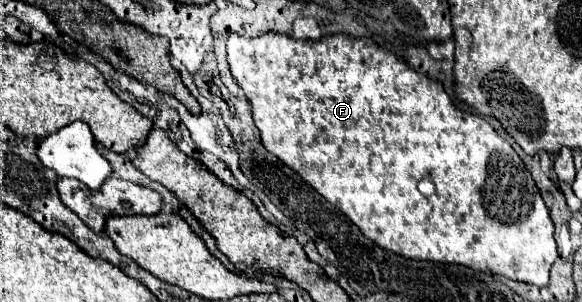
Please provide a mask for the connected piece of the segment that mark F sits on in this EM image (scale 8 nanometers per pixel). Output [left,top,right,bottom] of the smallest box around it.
[226,33,558,285]

